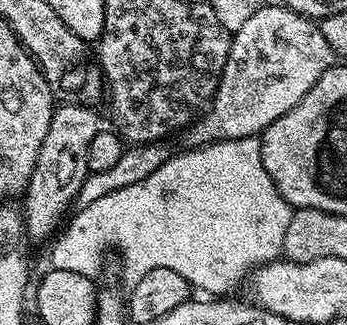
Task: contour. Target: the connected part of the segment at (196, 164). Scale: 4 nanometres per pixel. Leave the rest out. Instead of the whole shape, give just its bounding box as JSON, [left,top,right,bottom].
[52,137,294,296]

